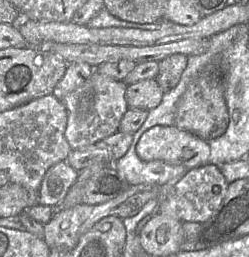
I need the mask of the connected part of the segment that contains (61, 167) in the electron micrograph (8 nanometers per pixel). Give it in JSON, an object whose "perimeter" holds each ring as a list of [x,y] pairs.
{"perimeter":[[[60,161],[45,173],[39,188],[39,203],[56,207],[65,198],[69,189],[77,181],[78,171],[66,161]]]}

